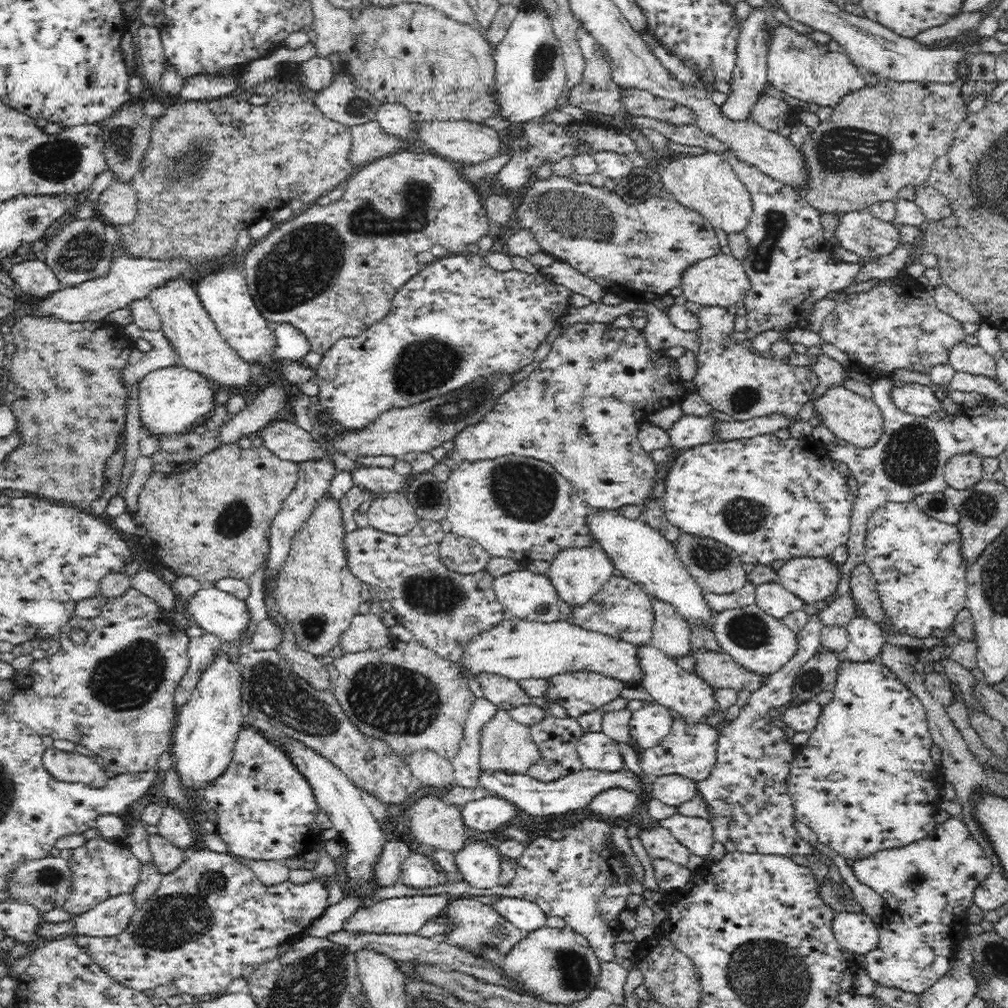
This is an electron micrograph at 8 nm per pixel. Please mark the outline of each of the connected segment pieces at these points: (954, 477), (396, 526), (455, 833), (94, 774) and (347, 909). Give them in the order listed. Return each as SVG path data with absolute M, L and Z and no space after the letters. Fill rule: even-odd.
M974 455L953 456L944 468L944 478L948 487L967 489L982 478L981 459Z
M386 492L371 501L366 516L369 525L384 532L408 532L419 519L404 492Z
M426 794L422 798L418 798L416 803L411 806L414 810L411 819L411 832L415 838L421 843L428 846L437 846L450 852L456 853L464 848L464 840L469 835L461 817L461 805L452 804L442 798L442 796L432 796Z
M46 747L42 752L42 766L53 780L64 784L84 784L87 788L100 789L109 779L101 761L74 751Z
M345 896L339 903L328 906L323 914L315 918L311 926L304 930L303 934L305 937L328 938L330 934L340 932L342 924L352 916L352 912L362 906L362 900L359 897Z

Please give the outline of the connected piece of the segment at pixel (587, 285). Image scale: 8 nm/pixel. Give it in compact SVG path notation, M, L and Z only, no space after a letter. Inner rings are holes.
M562 260L555 261L549 267L540 268L539 272L542 272L550 281L559 282L570 290L582 294L594 304L602 303L606 293L603 286L594 282L589 276L578 272L569 263L564 263Z

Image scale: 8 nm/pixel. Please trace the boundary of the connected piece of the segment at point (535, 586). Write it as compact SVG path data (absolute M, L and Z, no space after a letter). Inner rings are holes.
M527 569L509 572L494 579L493 589L503 610L508 610L508 614L520 620L548 623L562 617L554 587L547 575L534 574Z

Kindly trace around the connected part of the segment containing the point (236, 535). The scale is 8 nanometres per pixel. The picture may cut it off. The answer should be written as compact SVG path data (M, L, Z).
M222 443L221 446L214 450L214 452L203 456L202 460L194 468L189 471L174 475L173 477L162 476L162 473L152 471L144 487L140 490L138 497L138 509L137 514L134 517L135 522L138 524L138 532L134 535L136 541L139 541L143 548L147 549L161 564L172 568L177 573L188 574L197 578L208 585L212 580L218 580L218 578L234 578L240 580L246 580L256 572L256 570L262 565L266 555L270 552L270 525L276 516L276 513L280 510L280 506L299 479L299 463L295 463L289 460L284 460L279 456L276 456L274 452L268 448L262 446L240 448L238 443Z

